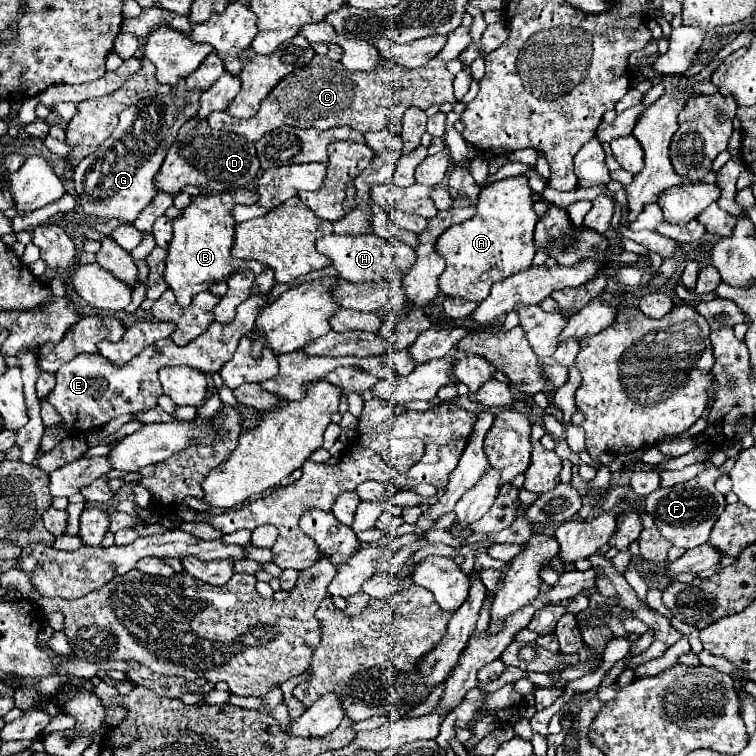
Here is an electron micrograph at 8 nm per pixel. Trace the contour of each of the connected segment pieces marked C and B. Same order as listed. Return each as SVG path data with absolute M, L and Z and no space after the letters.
M314 55L314 59L294 73L286 75L262 101L260 111L246 121L234 121L224 111L210 113L208 125L220 131L232 131L246 141L260 141L262 135L278 129L282 125L292 127L314 127L314 129L332 129L340 125L348 125L354 131L368 133L384 129L392 119L402 119L408 107L418 107L426 111L430 105L456 103L452 91L454 75L446 69L444 61L434 57L434 61L418 67L406 69L394 65L380 57L380 67L374 71L348 71L340 61L332 61L328 55Z
M222 193L222 195L206 195L206 197L194 197L192 205L184 209L184 215L180 219L174 219L174 237L168 245L168 257L166 257L166 269L164 269L164 281L168 283L168 287L174 291L178 305L180 307L188 307L192 297L198 295L200 291L208 291L208 287L212 283L220 283L226 281L232 273L236 271L252 271L254 275L260 275L264 265L250 265L250 261L236 261L230 251L232 251L232 241L234 241L234 227L236 221L232 219L232 207L234 207L234 197L230 193Z

